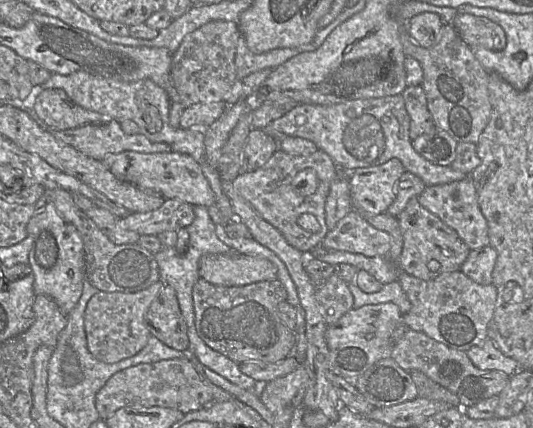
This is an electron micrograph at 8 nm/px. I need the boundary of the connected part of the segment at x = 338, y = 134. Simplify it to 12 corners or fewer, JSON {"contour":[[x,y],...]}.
{"contour":[[403,96],[299,104],[263,128],[345,173],[399,159],[426,185],[467,175],[413,148]]}

